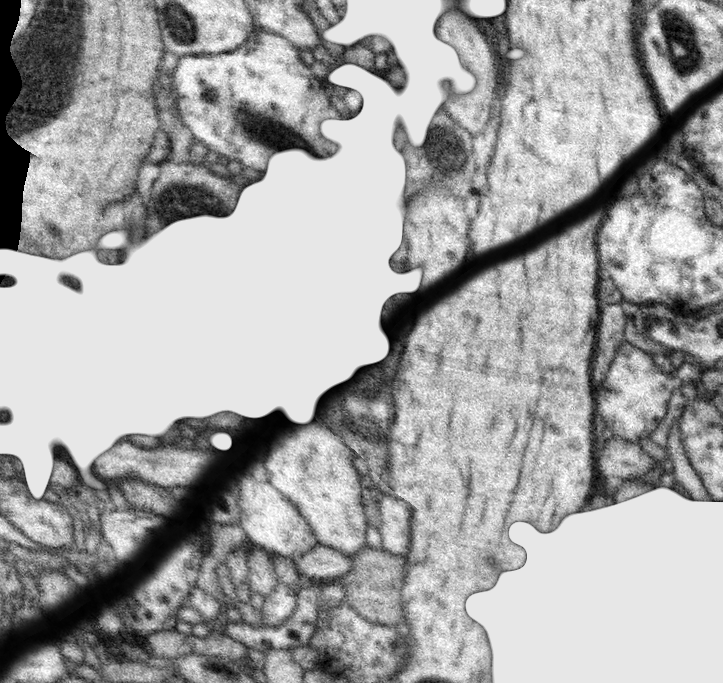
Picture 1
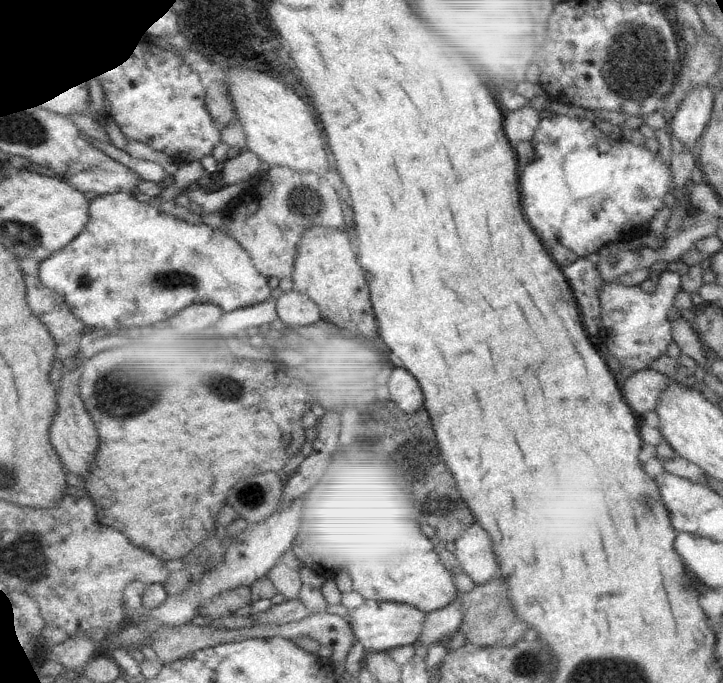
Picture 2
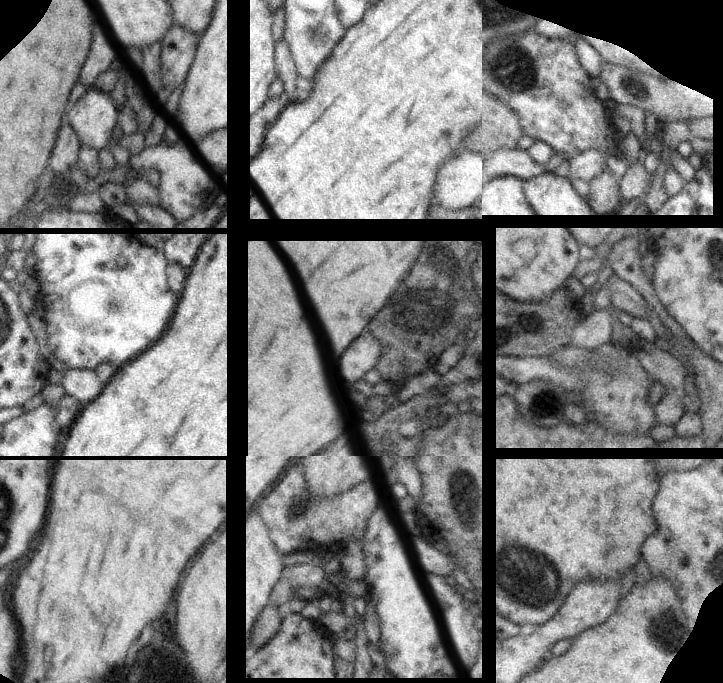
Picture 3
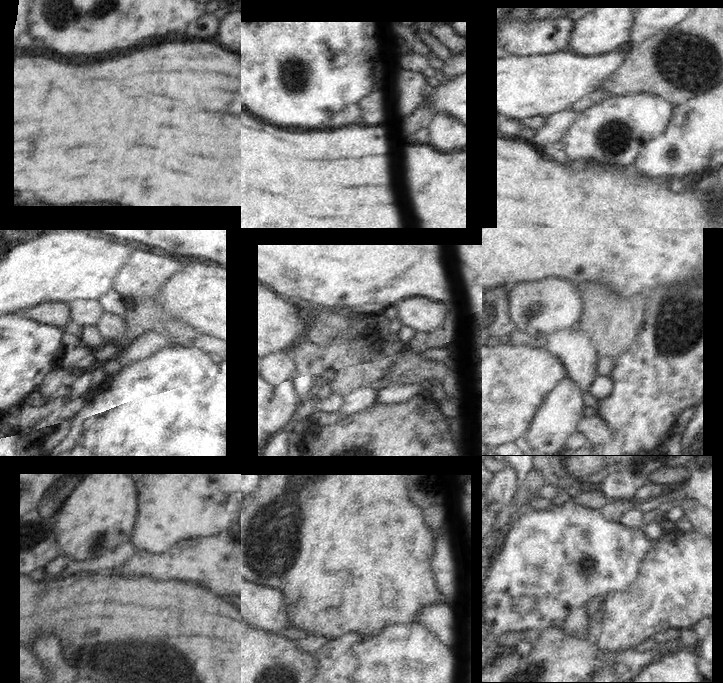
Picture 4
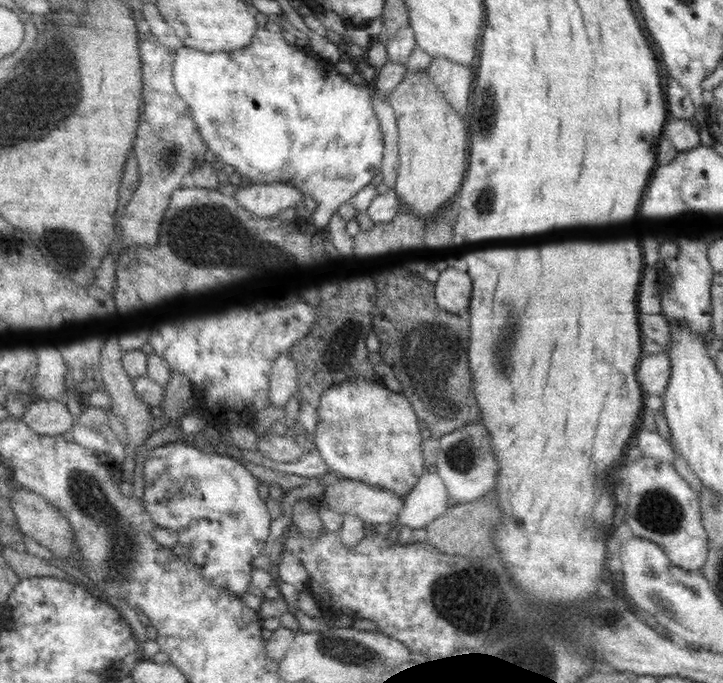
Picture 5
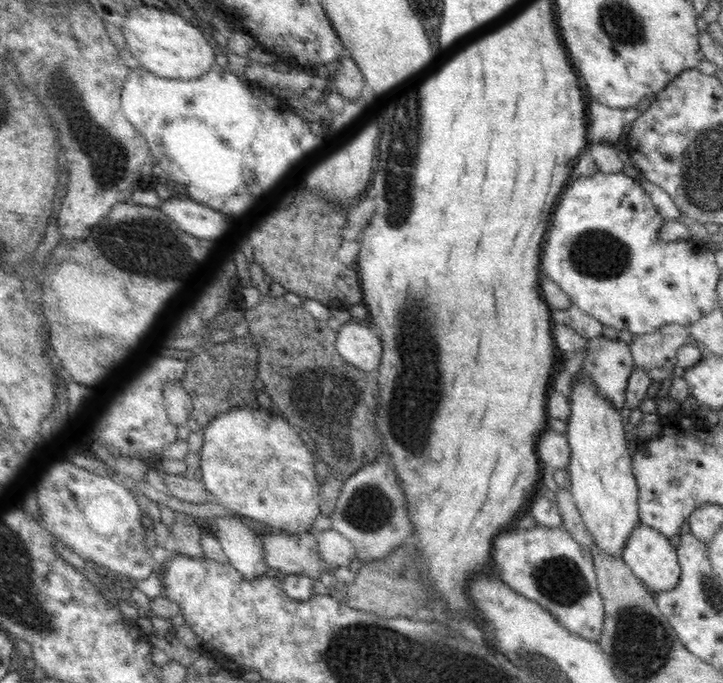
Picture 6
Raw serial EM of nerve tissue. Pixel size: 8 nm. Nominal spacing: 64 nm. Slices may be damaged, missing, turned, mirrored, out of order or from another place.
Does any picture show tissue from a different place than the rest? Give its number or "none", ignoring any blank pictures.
none

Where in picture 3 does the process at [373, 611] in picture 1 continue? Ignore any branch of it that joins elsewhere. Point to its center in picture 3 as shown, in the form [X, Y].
[487, 123]

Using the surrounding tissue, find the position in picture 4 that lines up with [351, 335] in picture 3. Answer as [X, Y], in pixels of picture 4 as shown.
[439, 296]

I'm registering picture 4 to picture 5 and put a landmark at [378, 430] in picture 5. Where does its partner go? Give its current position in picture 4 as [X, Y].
[489, 384]

